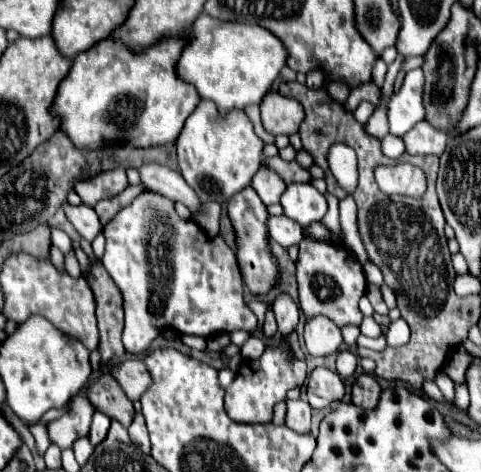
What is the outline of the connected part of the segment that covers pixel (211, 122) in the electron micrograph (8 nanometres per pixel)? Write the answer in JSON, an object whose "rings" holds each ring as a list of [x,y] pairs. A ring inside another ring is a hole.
{"rings":[[[201,100],[195,112],[185,120],[185,128],[177,138],[177,158],[181,176],[197,192],[201,202],[225,202],[245,186],[261,166],[263,142],[253,132],[253,124],[243,110],[219,116],[217,104]]]}

